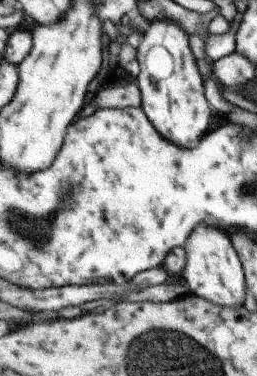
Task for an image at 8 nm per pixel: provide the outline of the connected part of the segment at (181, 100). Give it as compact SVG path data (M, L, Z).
M156 20L152 22L143 34L136 48L136 59L139 63L140 72L136 76L138 86L143 94L142 108L147 113L148 118L152 121L157 129L168 140L188 148L192 142L201 141L212 126L212 115L214 114L215 100L211 100L205 92L205 84L200 76L196 58L192 54L190 48L190 34L184 28L184 24L180 24L178 20Z

